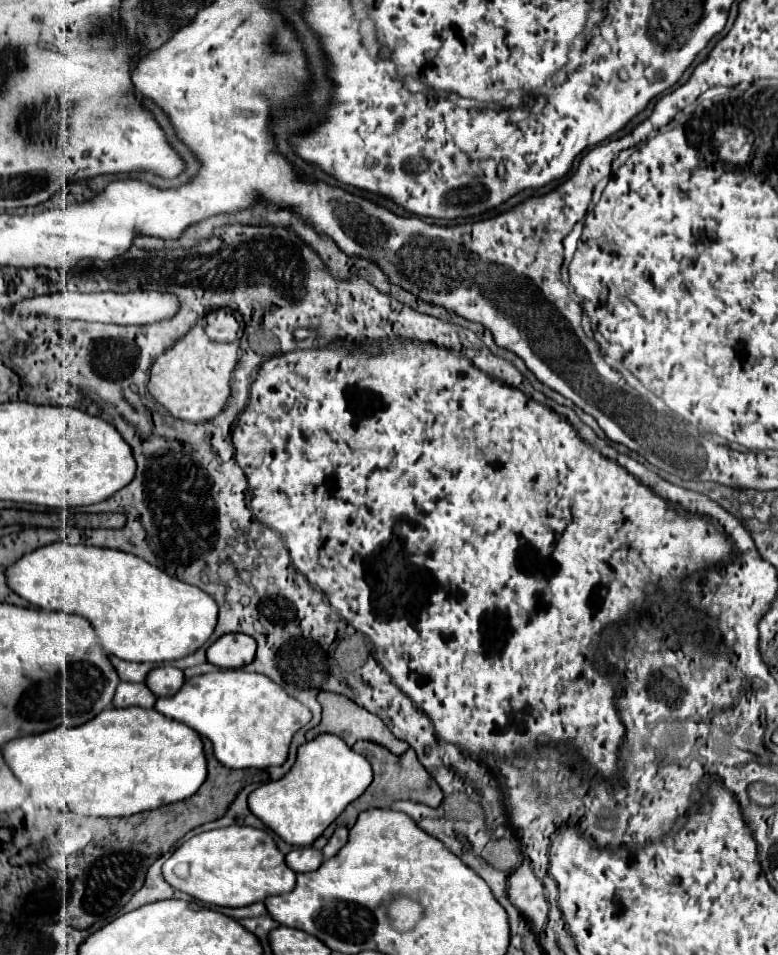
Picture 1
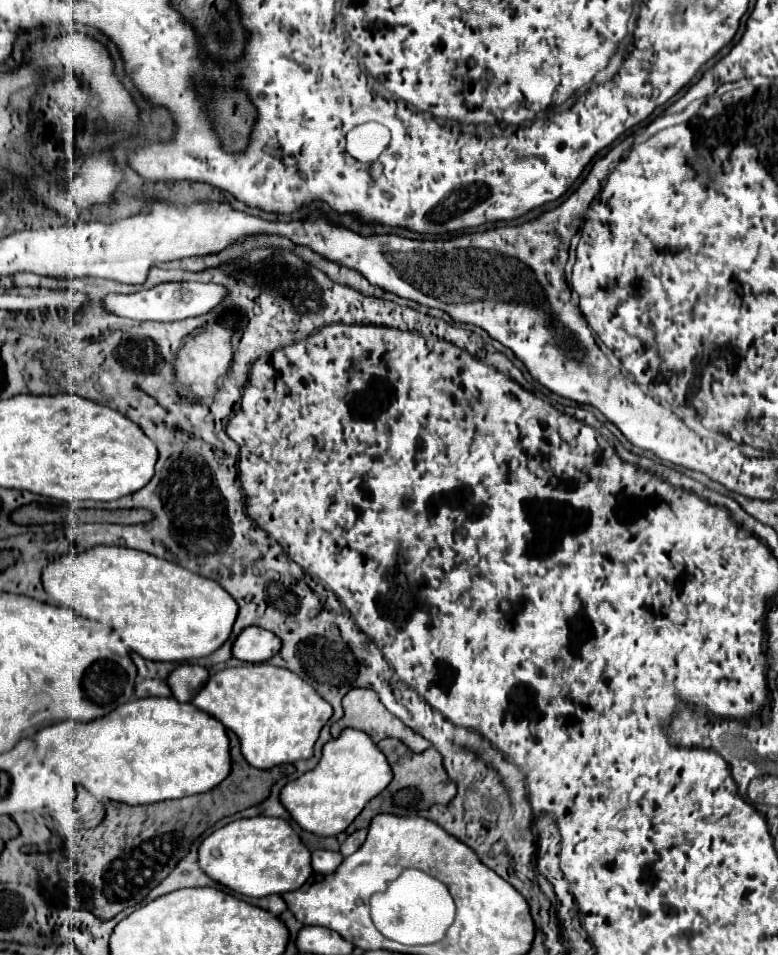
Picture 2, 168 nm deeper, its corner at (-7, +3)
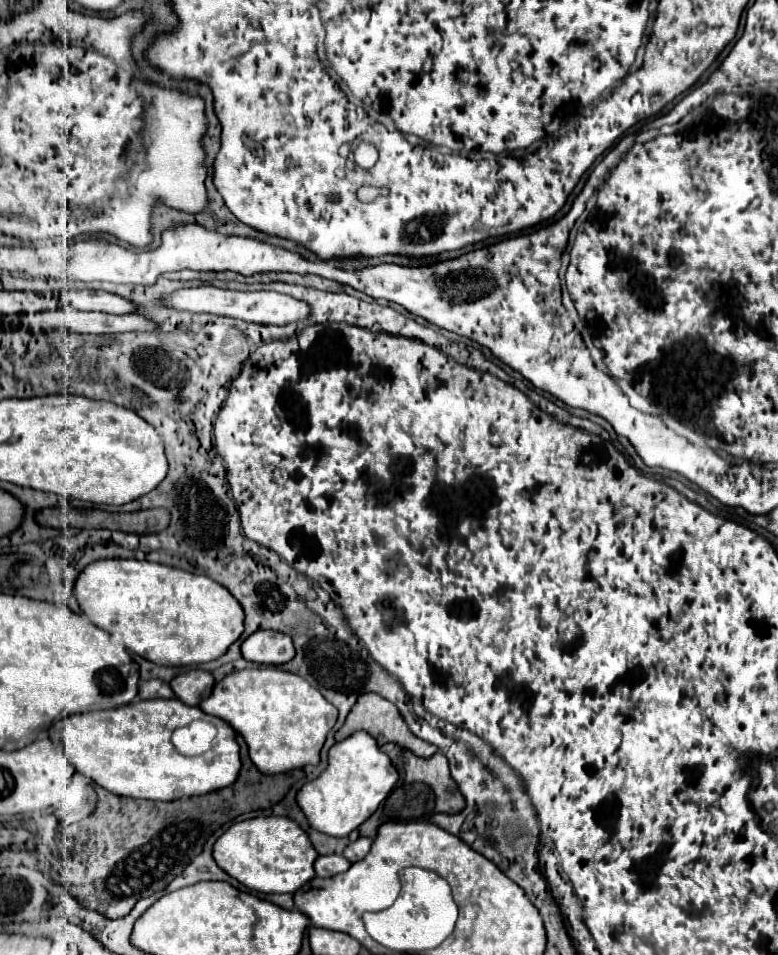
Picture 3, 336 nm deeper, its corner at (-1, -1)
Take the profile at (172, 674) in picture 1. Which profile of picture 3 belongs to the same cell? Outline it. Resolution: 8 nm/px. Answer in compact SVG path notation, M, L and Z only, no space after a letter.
M194 670L194 674L186 672L186 674L176 676L170 682L170 686L172 686L176 698L180 698L184 704L198 706L204 698L208 698L212 694L214 676L212 676L212 672L206 672L206 670Z

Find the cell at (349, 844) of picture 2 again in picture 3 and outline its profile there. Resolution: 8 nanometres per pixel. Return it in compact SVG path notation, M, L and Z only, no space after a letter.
M360 836L356 842L352 842L352 844L346 846L344 856L346 856L350 862L358 862L358 860L362 860L362 858L370 852L370 846L372 846L372 838Z

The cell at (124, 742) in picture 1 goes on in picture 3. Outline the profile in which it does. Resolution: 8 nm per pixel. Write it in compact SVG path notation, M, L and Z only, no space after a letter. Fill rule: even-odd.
M178 698L172 700L136 700L126 706L100 712L84 712L68 716L54 724L60 730L66 756L74 768L86 774L98 786L130 798L146 800L178 800L184 796L200 796L230 786L240 772L240 746L236 732L222 718L188 706ZM204 720L216 726L218 736L212 748L200 756L182 756L176 752L170 736L176 728Z

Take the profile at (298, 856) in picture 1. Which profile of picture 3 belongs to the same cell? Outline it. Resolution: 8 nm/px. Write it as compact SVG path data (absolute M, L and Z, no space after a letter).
M332 854L332 856L320 856L320 858L316 860L314 868L316 868L316 874L318 874L318 876L328 878L328 876L346 872L346 870L350 868L350 862L348 862L344 856Z

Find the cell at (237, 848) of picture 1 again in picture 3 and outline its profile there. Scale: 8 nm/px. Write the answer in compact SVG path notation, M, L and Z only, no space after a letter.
M258 816L230 826L214 844L214 860L232 878L250 890L264 894L296 892L316 876L314 860L318 858L308 834L286 816Z

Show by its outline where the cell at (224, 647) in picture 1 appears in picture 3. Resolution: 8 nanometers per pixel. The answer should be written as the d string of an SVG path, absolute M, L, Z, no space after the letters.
M258 630L242 642L242 656L260 664L286 664L294 658L292 638L276 630Z

